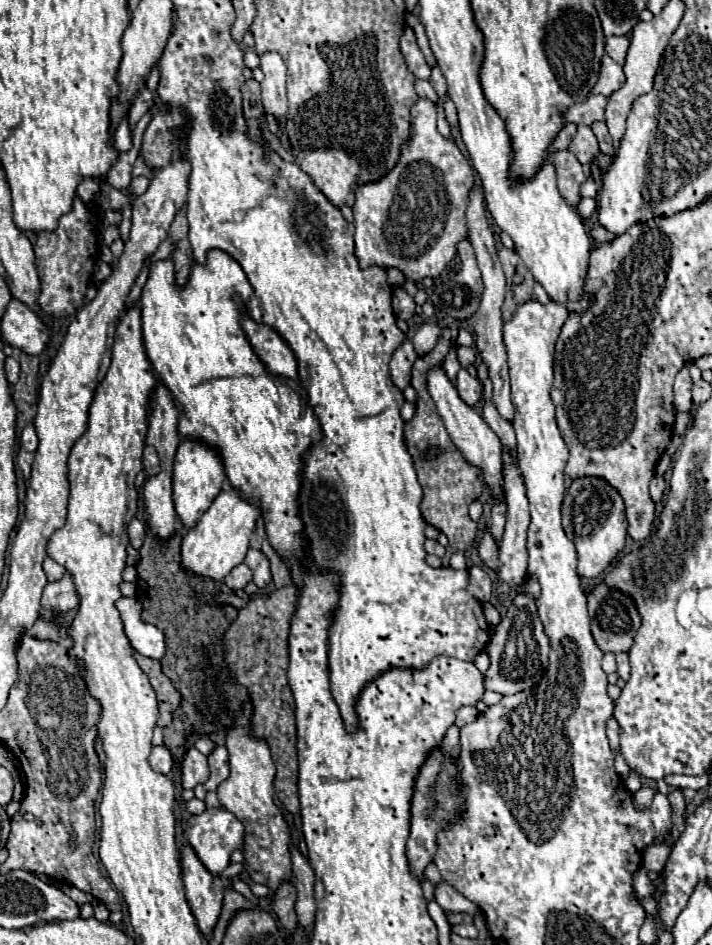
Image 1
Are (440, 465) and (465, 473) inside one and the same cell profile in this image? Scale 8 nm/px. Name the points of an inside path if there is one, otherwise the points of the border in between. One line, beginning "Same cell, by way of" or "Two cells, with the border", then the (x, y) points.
Same cell, by way of (446, 475)

